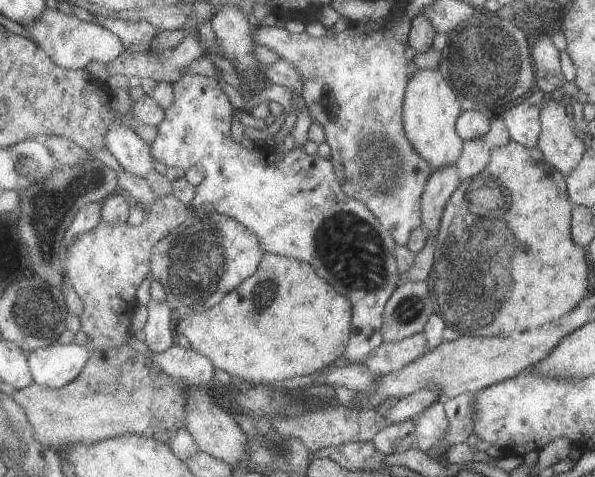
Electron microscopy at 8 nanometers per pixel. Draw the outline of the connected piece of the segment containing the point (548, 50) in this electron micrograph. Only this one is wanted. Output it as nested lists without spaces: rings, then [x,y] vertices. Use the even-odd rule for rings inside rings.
[[[542,34],[531,40],[532,61],[536,77],[535,87],[552,94],[567,81],[562,72],[560,52],[555,48],[550,35]]]

